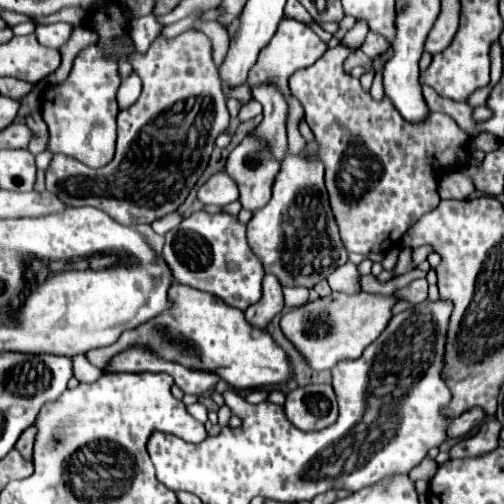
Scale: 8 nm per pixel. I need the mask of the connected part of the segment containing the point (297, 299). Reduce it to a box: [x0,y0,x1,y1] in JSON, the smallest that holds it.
[283,287,309,309]

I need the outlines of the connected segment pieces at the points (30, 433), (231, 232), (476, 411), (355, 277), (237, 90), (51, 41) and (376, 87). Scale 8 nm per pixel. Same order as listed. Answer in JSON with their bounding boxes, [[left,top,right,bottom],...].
[[15,427,35,461],[163,211,265,311],[447,407,485,439],[329,261,361,295],[223,83,253,103],[35,23,73,49],[370,68,384,101]]

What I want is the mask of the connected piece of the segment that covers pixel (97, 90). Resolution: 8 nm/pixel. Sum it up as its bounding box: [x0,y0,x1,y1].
[41,45,121,167]

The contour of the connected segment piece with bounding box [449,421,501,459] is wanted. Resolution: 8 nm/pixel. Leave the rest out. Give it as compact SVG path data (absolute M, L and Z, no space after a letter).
M485 421L481 425L481 431L473 439L459 441L459 445L455 443L455 447L451 447L449 459L465 459L465 457L485 455L487 451L493 451L499 443L499 431L501 431L499 421Z

